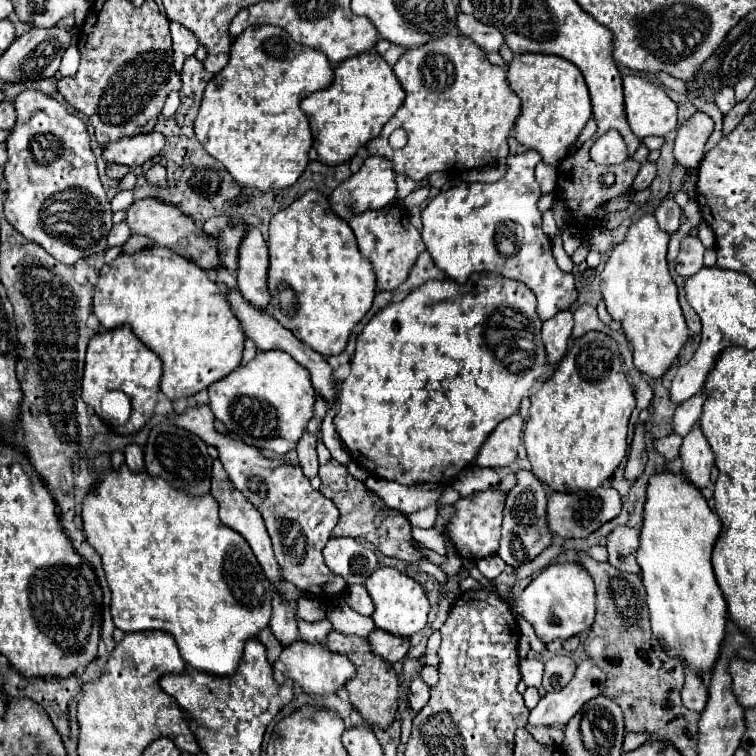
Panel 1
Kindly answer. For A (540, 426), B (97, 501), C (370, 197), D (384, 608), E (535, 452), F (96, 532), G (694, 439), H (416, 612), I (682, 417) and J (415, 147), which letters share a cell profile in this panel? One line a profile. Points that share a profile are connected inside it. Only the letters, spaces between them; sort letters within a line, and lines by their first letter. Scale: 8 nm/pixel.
A E
B F
C
D H
G
I
J

